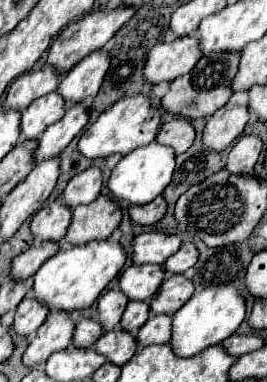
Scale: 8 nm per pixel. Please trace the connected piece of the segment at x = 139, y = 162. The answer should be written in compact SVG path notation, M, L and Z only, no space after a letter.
M150 143L134 151L134 155L126 155L126 159L118 161L118 165L110 173L108 189L116 201L128 201L130 205L146 205L166 189L166 185L172 181L172 173L174 173L174 151L166 145Z

